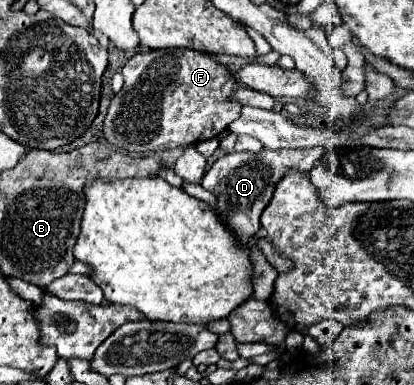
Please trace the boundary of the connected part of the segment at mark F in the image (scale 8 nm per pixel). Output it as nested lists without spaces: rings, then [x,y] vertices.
[[[158,48],[136,52],[136,56],[124,64],[122,76],[124,88],[110,102],[104,120],[104,136],[110,144],[124,148],[126,152],[146,154],[158,150],[174,150],[180,146],[210,140],[220,136],[242,112],[242,104],[232,100],[232,94],[242,88],[242,84],[232,76],[228,66],[216,62],[214,54],[210,52],[194,48]]]

